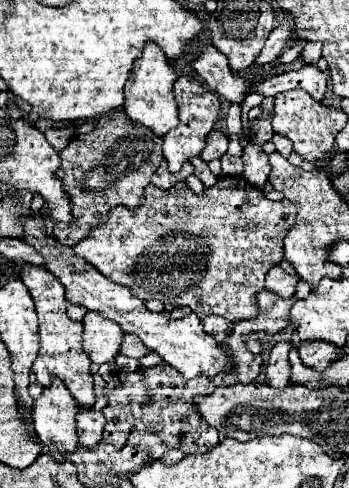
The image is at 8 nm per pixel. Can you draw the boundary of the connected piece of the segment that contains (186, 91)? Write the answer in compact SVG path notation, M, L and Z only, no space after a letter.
M183 75L175 81L173 93L175 93L175 99L179 105L179 125L163 137L163 155L169 163L169 171L177 173L177 171L181 171L183 163L187 163L191 157L201 155L201 151L205 147L205 137L213 131L213 127L219 119L221 105L219 105L219 97L211 89L207 89L205 85L201 85L199 81L187 77L187 75Z

